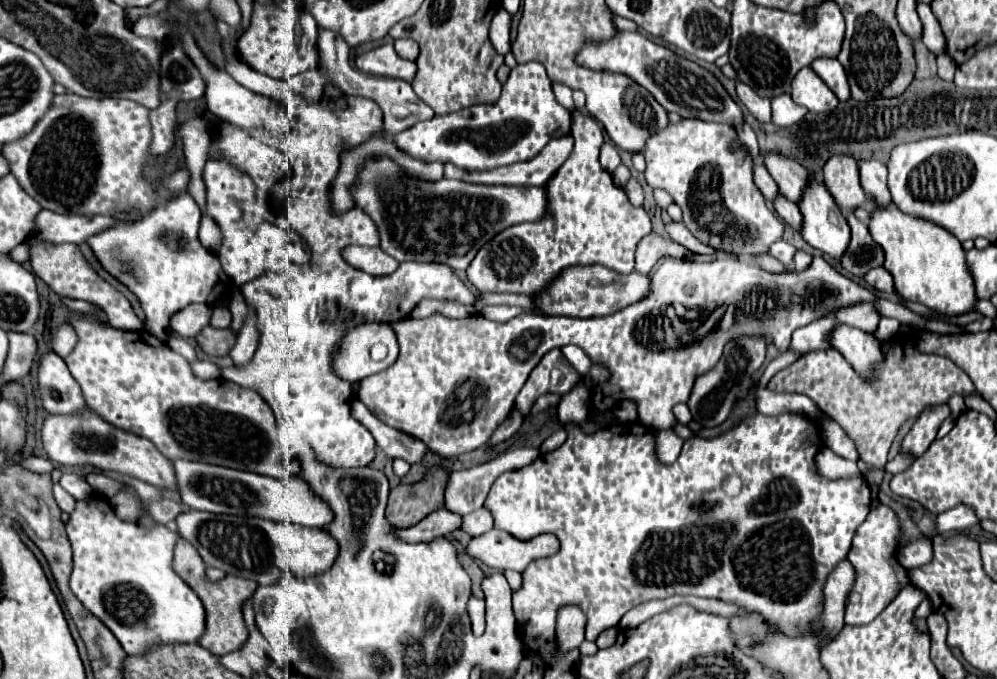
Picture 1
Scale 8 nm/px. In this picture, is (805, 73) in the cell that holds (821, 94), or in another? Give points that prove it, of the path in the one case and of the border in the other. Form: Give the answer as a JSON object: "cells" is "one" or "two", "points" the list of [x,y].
{"cells":"one","points":[[814,95]]}

